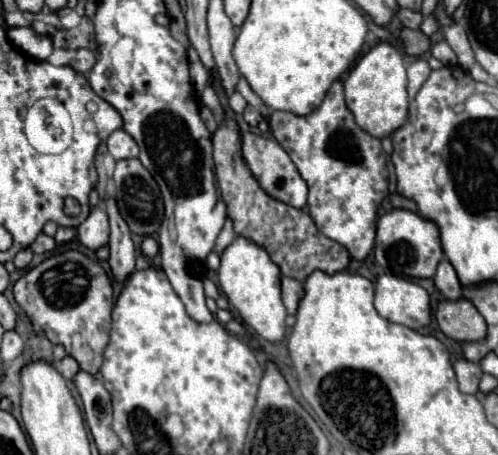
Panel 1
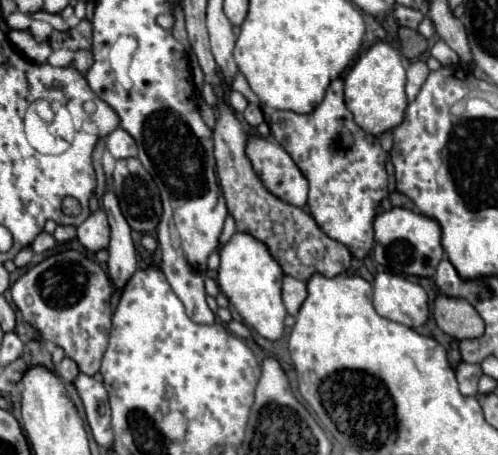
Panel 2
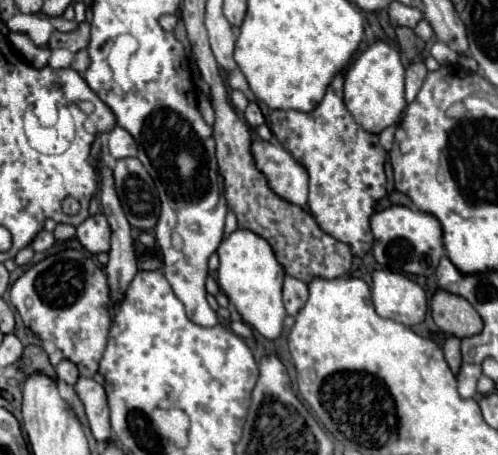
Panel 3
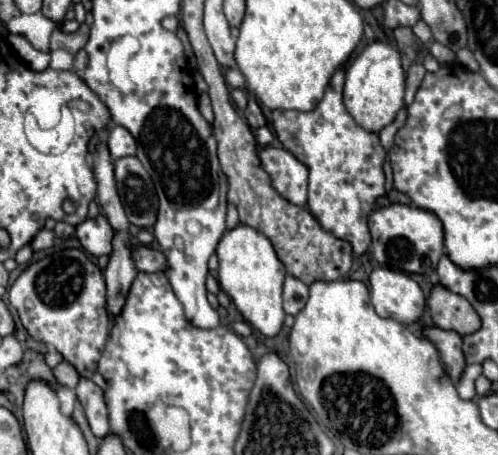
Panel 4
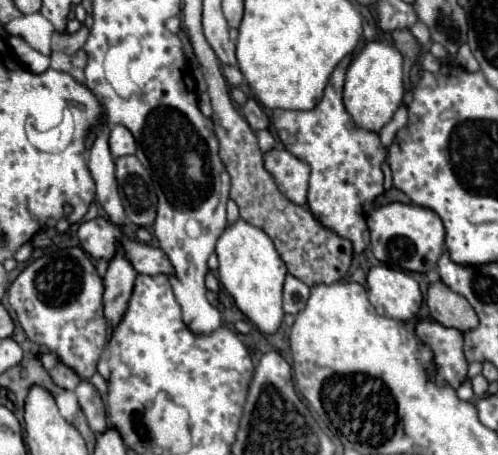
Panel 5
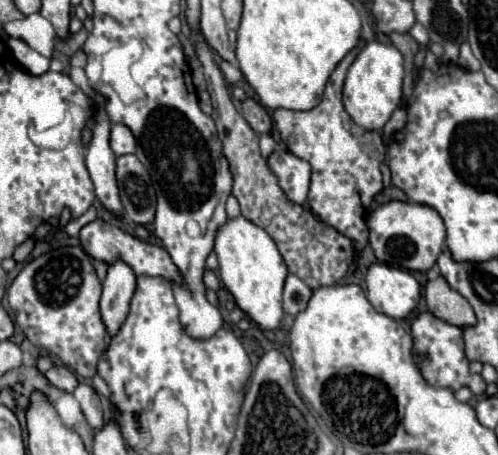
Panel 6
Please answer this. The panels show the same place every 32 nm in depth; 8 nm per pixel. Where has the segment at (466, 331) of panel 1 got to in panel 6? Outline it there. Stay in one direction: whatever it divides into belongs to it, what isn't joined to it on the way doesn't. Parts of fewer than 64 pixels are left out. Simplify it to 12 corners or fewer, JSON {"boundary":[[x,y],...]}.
{"boundary":[[444,276],[426,282],[428,310],[460,328],[476,324],[464,296]]}

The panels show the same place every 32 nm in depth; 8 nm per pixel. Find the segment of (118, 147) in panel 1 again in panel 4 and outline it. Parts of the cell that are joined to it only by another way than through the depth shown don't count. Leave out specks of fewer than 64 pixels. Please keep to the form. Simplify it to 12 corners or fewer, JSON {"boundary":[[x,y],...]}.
{"boundary":[[114,126],[108,150],[114,160],[136,154],[136,142],[124,126]]}

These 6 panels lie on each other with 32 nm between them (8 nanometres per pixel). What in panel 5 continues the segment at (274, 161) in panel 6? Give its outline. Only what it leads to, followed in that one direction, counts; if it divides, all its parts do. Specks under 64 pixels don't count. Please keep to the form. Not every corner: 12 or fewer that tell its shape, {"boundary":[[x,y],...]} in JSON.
{"boundary":[[288,150],[264,154],[266,170],[294,204],[306,204],[310,166]]}

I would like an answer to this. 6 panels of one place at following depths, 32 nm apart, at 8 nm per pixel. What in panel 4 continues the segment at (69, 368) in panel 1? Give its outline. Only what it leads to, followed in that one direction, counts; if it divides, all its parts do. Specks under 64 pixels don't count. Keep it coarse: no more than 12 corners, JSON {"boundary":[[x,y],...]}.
{"boundary":[[66,362],[52,370],[56,382],[66,388],[76,388],[80,380]]}

